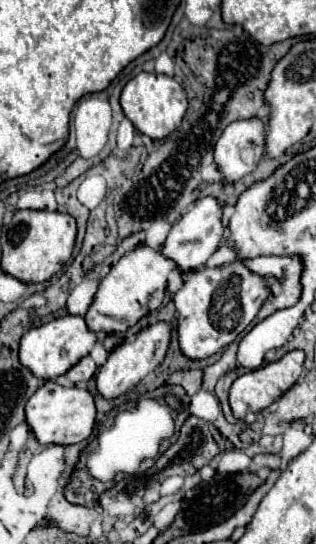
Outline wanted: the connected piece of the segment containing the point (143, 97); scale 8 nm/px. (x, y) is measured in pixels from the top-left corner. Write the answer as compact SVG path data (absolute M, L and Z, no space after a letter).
M141 72L133 80L127 82L127 86L121 92L121 106L125 116L133 122L133 126L143 132L145 136L153 140L163 140L167 138L173 130L179 128L185 110L187 110L187 96L183 86L165 76L165 74L155 74L155 72Z

